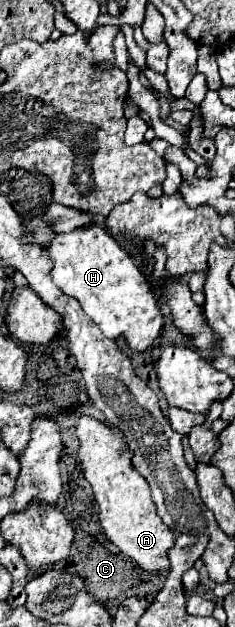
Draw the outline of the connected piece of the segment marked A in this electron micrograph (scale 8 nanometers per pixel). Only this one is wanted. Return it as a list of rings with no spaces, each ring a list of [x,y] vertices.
[[[80,415],[76,433],[80,439],[78,457],[84,467],[84,477],[92,485],[96,503],[100,505],[100,525],[104,535],[122,553],[132,557],[144,571],[156,575],[170,571],[168,551],[174,547],[174,533],[158,517],[150,497],[150,487],[146,485],[146,479],[134,469],[132,453],[126,441],[116,437],[110,427],[88,415]]]

